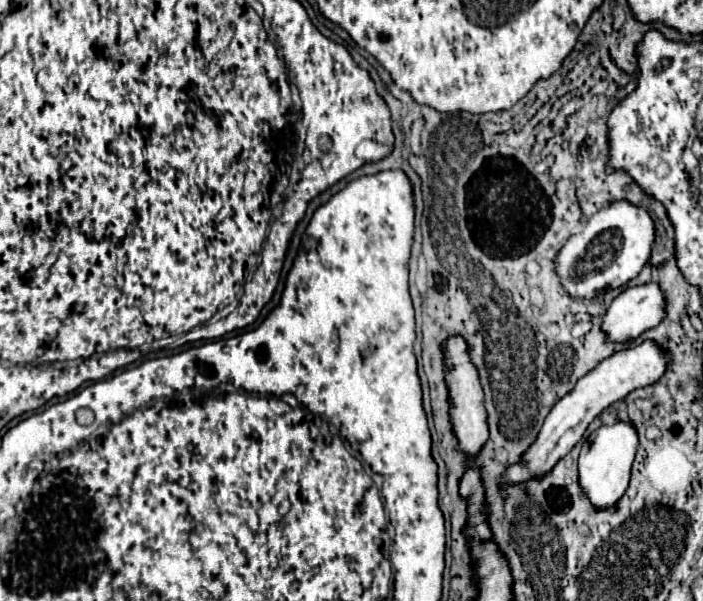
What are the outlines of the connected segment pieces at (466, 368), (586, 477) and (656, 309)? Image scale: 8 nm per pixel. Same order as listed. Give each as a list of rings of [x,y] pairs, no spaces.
[[[455,336],[445,342],[445,364],[449,368],[447,384],[449,384],[449,394],[451,394],[451,418],[453,418],[455,434],[459,438],[461,450],[465,450],[469,456],[475,456],[487,442],[489,430],[487,430],[487,422],[485,422],[487,416],[485,416],[485,408],[483,408],[483,390],[479,384],[477,370],[469,360],[469,348],[463,338]]]
[[[631,422],[601,426],[585,440],[579,456],[579,486],[583,488],[595,510],[607,510],[607,506],[615,506],[615,502],[619,502],[619,498],[625,494],[635,452],[637,432]]]
[[[649,282],[643,286],[633,286],[633,288],[625,288],[609,306],[609,310],[603,316],[603,324],[601,330],[607,338],[607,342],[621,342],[621,344],[629,344],[635,338],[639,338],[643,332],[651,330],[653,326],[657,326],[661,320],[665,318],[665,298],[663,292],[659,288],[659,284]]]

